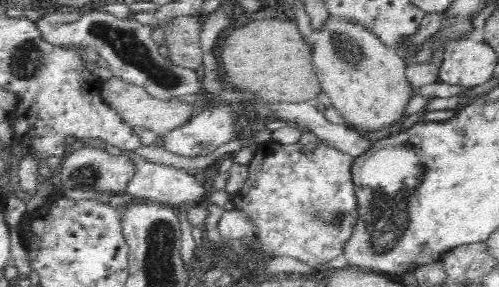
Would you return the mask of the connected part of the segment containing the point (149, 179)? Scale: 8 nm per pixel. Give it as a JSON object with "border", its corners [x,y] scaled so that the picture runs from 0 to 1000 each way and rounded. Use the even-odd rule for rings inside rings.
{"border":[[[273,530],[261,533],[261,551],[269,564],[273,603],[263,617],[261,638],[255,638],[253,676],[289,683],[311,707],[337,718],[357,718],[361,707],[405,711],[415,697],[421,655],[411,634],[397,631],[389,606],[377,606],[365,585],[289,561]]]}

